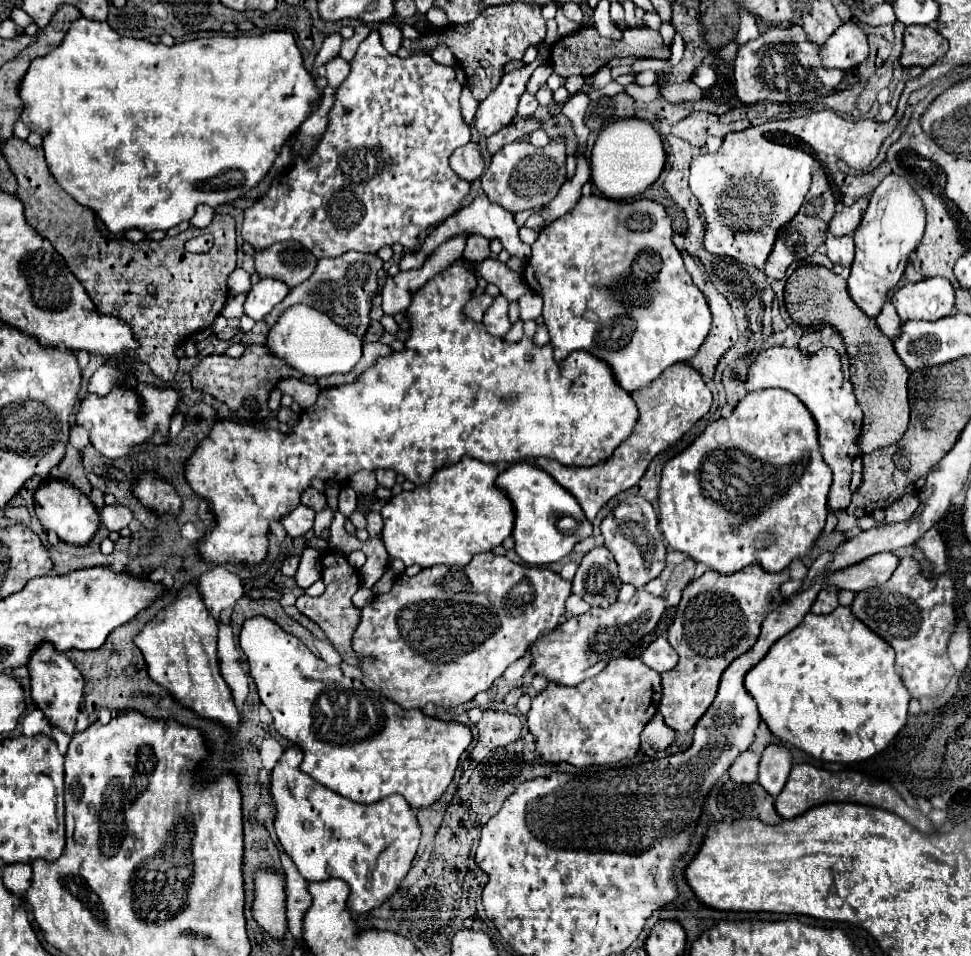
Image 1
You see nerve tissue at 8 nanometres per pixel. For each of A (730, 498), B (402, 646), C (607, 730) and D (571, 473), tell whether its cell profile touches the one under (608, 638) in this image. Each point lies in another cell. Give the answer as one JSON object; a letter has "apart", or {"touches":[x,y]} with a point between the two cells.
{"A":"apart","B":{"touches":[543,634]},"C":{"touches":[585,679]},"D":"apart"}

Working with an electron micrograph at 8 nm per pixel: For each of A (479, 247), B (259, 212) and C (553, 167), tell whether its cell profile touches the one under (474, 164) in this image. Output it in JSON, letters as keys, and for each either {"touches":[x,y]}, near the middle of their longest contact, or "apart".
{"A":"apart","B":{"touches":[453,169]},"C":{"touches":[482,174]}}

